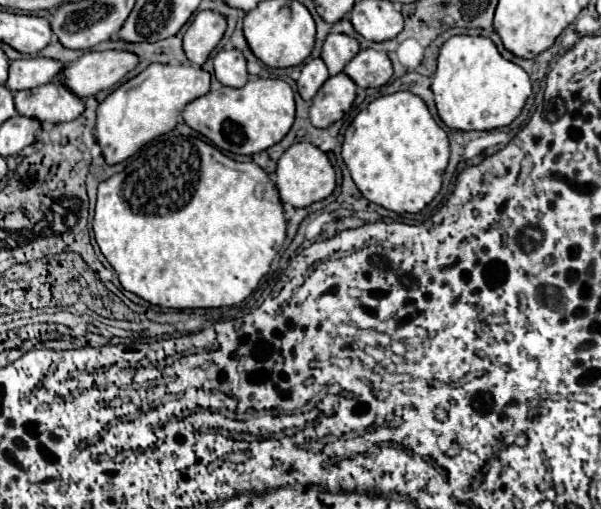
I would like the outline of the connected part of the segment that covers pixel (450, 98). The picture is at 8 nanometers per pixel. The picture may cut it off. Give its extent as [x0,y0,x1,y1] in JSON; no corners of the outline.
[432,37,532,131]

